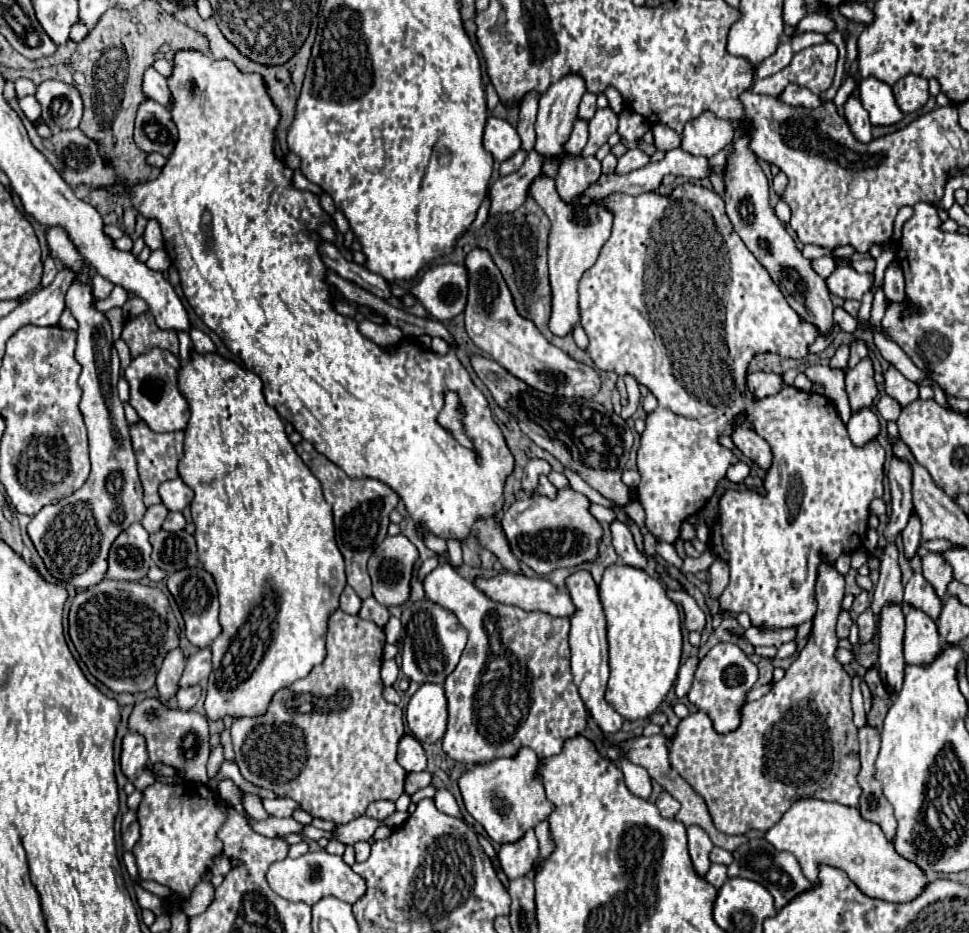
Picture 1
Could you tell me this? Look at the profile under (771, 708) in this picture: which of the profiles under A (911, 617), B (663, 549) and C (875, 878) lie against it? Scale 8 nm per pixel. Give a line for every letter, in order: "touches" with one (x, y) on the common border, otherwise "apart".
A: apart
B: apart
C: touches (814, 798)

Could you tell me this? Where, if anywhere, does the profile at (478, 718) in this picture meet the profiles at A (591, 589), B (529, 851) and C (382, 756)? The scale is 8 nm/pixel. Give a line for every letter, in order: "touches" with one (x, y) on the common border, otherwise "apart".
A: touches (570, 669)
B: apart
C: apart

